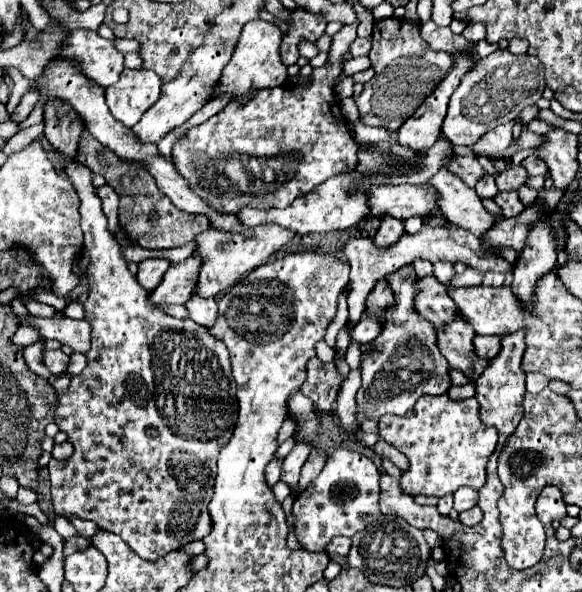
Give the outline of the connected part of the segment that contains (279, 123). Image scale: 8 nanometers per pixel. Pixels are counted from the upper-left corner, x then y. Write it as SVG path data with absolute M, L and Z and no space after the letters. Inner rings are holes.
M358 22L344 26L340 32L332 36L328 60L324 66L314 68L310 82L304 86L278 86L278 88L262 88L244 104L244 108L236 108L236 104L228 104L216 116L206 120L200 126L188 130L188 134L174 144L172 162L176 170L192 184L194 192L202 196L214 210L222 214L238 214L244 206L258 208L286 208L296 200L296 196L304 196L304 192L312 192L316 184L332 176L342 176L344 172L356 172L358 168L358 144L348 130L348 122L340 112L340 100L332 90L334 78L342 72L344 56L350 52L352 42L356 40ZM296 152L300 154L294 178L286 180L278 190L256 196L244 194L238 190L228 192L212 192L200 180L200 164L210 160L226 160L232 154L254 156L254 158L274 158L278 154Z

